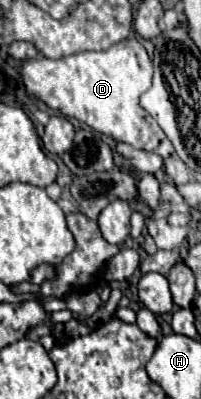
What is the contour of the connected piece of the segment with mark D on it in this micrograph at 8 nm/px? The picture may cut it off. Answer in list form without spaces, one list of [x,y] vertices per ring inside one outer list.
[[[129,37],[105,51],[81,51],[61,59],[25,59],[19,67],[29,95],[41,99],[47,107],[77,119],[91,129],[109,135],[117,143],[155,151],[165,137],[157,121],[139,105],[139,97],[151,87],[153,65],[145,47]]]

